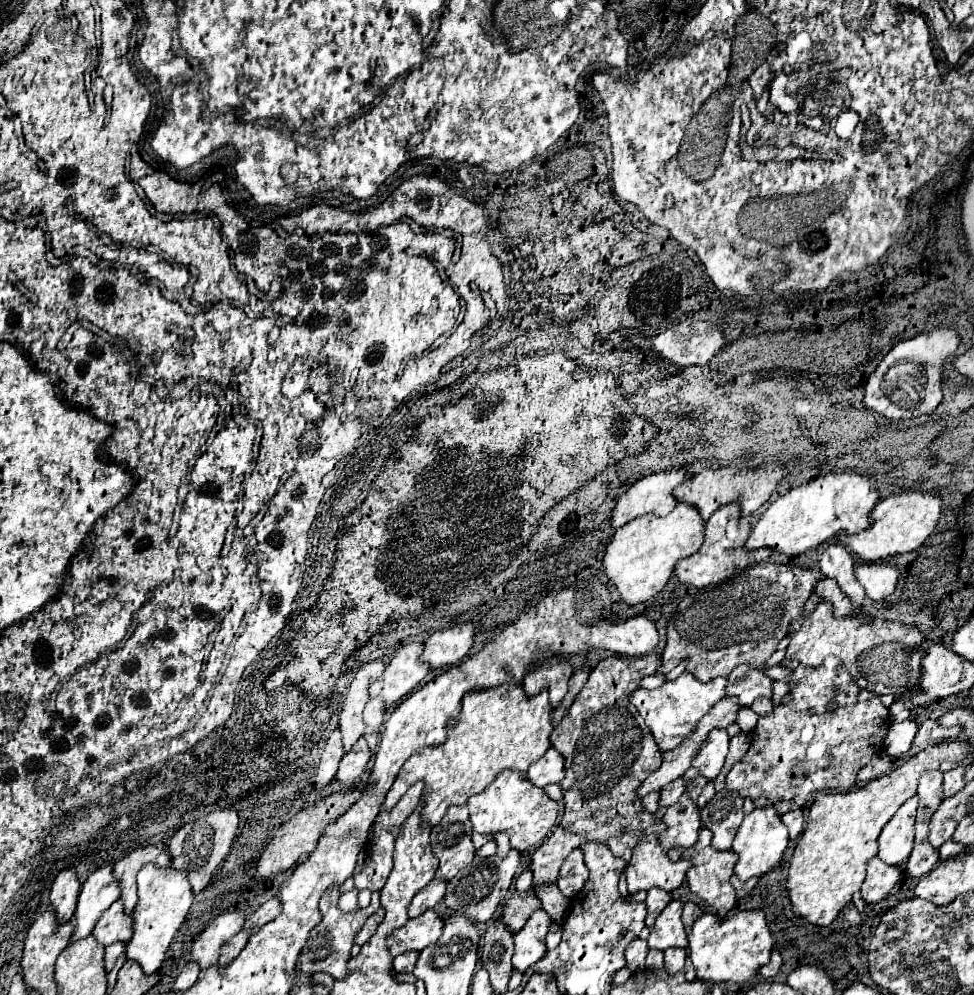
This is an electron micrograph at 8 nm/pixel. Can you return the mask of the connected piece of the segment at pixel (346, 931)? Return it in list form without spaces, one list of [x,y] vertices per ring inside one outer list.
[[[330,887],[322,899],[320,899],[320,911],[322,911],[322,923],[316,925],[310,931],[310,937],[300,953],[300,961],[298,961],[298,969],[304,973],[328,973],[334,979],[344,979],[348,975],[346,971],[346,963],[350,959],[350,949],[354,945],[354,937],[356,933],[362,929],[362,923],[380,907],[380,893],[372,893],[372,901],[366,909],[358,909],[358,911],[350,911],[344,913],[338,909],[338,899],[340,899],[340,887]]]

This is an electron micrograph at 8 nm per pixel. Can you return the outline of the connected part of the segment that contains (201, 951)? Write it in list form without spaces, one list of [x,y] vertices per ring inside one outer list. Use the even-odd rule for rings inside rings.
[[[226,911],[218,915],[196,939],[192,947],[192,961],[200,963],[202,969],[218,963],[222,943],[226,943],[234,933],[238,933],[242,925],[244,925],[242,911]]]

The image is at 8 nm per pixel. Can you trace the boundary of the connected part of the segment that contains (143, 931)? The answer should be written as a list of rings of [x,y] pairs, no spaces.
[[[148,863],[138,873],[138,905],[134,909],[134,935],[128,943],[126,957],[136,961],[146,973],[156,973],[164,961],[166,949],[184,923],[192,905],[192,887],[188,883],[186,871],[176,871],[174,867],[158,867]]]

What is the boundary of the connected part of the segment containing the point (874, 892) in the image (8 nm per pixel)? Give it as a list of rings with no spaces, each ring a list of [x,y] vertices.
[[[874,857],[868,863],[868,875],[862,883],[862,899],[866,903],[878,903],[882,901],[890,889],[900,881],[900,869],[896,865],[884,863],[880,857]]]

